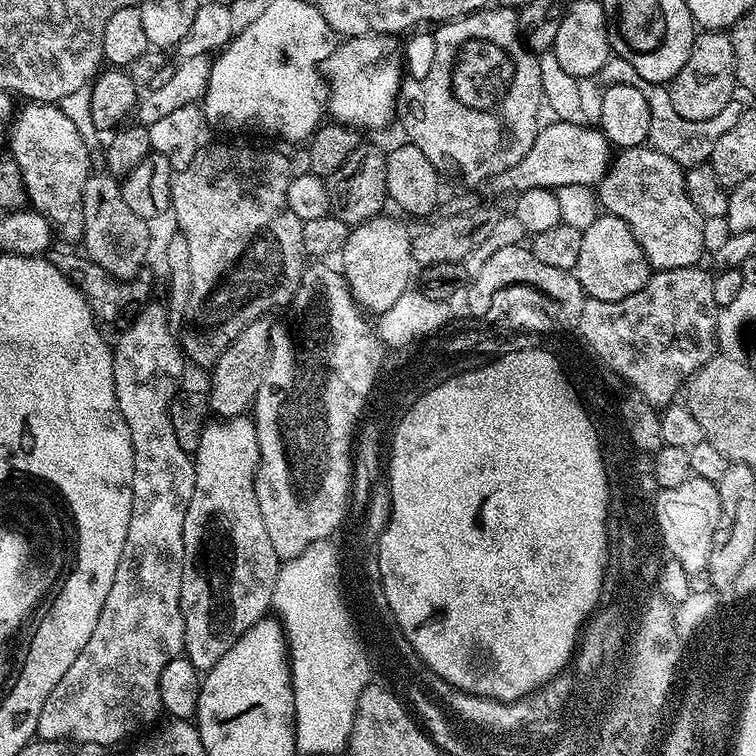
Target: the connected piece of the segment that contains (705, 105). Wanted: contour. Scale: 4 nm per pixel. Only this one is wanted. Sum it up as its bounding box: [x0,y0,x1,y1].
[667,30,738,122]

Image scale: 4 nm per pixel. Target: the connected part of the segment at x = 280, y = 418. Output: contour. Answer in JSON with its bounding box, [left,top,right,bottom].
[254,262,380,561]

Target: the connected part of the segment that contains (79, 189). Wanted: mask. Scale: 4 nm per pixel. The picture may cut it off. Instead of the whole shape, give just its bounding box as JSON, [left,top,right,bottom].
[6,103,93,240]

